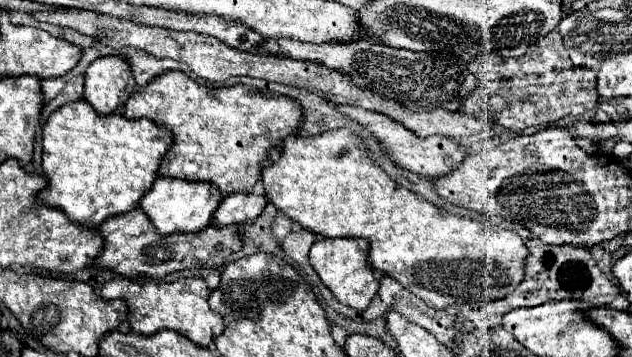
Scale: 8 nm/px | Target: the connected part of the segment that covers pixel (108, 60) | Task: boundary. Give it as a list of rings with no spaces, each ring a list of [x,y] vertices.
[[[98,57],[84,75],[84,101],[92,105],[98,115],[112,115],[122,111],[136,83],[128,63],[122,57]]]

